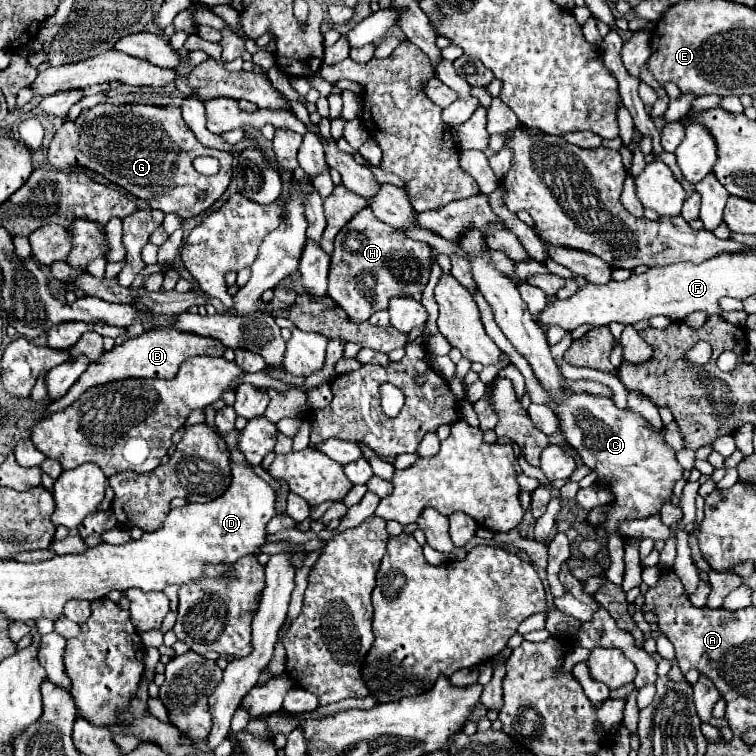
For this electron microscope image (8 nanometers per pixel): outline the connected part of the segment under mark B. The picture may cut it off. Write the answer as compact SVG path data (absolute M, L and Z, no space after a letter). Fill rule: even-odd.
M150 329L144 331L140 337L128 339L122 345L116 345L112 351L104 353L98 361L94 361L82 375L80 379L72 385L72 389L60 397L58 401L54 401L48 407L48 413L56 413L60 409L66 409L68 405L72 405L86 389L94 387L94 385L102 385L108 381L118 381L118 379L126 379L126 377L156 377L156 379L172 379L178 373L178 367L196 355L210 355L210 357L222 357L226 351L224 345L220 345L220 341L212 339L212 337L200 337L196 333L180 333L178 329Z

